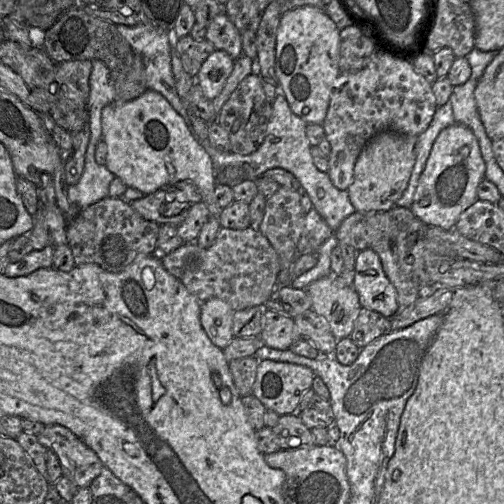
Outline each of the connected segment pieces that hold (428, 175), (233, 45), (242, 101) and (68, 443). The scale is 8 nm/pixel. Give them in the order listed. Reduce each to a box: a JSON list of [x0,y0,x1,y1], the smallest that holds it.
[[410,123,486,230],[205,12,242,60],[217,74,272,155],[37,425,104,488]]

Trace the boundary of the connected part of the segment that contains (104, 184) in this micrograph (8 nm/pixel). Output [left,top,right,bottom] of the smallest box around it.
[67,135,116,210]

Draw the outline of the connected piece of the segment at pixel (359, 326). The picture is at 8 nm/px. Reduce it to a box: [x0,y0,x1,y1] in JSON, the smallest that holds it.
[349,308,390,349]

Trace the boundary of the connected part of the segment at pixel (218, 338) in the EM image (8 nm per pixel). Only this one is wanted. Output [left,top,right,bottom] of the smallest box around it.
[201,298,234,350]

